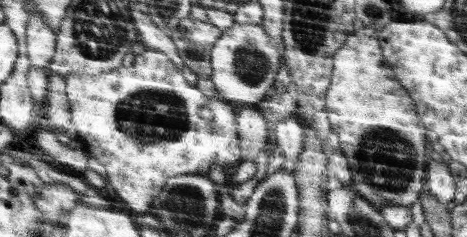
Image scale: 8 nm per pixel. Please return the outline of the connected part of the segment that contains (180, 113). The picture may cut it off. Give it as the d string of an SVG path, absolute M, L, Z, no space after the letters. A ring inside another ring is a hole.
M146 48L143 53L135 55L130 67L119 67L98 75L75 71L67 80L77 139L80 137L78 140L84 145L85 151L89 151L106 167L107 183L118 191L117 197L136 213L144 213L148 209L155 211L152 202L160 194L161 187L174 175L208 175L212 165L229 169L240 161L236 109L230 105L230 101L208 97L194 85L186 83L173 60L163 51ZM202 107L208 107L212 111L213 118L210 122L198 114Z

